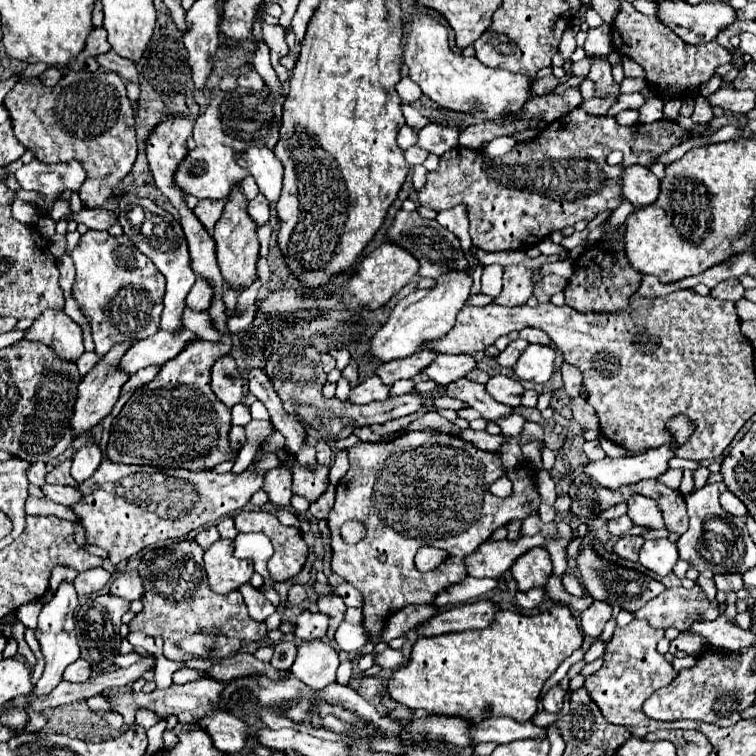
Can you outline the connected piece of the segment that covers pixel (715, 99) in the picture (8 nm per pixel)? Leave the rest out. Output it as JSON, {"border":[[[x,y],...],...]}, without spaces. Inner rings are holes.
{"border":[[[719,88],[717,92],[713,92],[711,96],[707,96],[707,102],[715,108],[723,108],[725,112],[729,110],[731,114],[745,114],[749,110],[753,110],[753,102],[755,102],[755,94],[753,90],[733,90],[733,88]]]}

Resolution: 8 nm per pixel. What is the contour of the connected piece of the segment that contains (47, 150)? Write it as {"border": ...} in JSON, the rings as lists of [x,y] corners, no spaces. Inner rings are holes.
{"border":[[[69,72],[57,86],[47,88],[39,78],[19,80],[15,88],[5,96],[5,108],[11,114],[13,130],[17,140],[35,152],[35,158],[55,164],[79,160],[87,170],[87,180],[79,192],[85,208],[99,208],[107,198],[115,196],[121,190],[123,178],[131,172],[131,166],[137,158],[137,140],[133,126],[133,108],[125,94],[125,82],[115,72]]]}

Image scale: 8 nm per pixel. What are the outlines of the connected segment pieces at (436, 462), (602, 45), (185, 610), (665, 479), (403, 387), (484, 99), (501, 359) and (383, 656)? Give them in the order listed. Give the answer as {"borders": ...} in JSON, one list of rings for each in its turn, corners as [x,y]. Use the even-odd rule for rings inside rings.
{"borders":[[[[435,430],[405,432],[393,438],[391,442],[377,442],[377,444],[357,442],[353,448],[349,448],[349,462],[351,468],[347,470],[347,476],[343,476],[337,484],[335,504],[327,518],[327,526],[331,530],[331,548],[333,548],[331,568],[335,574],[343,576],[363,594],[365,600],[363,628],[367,636],[371,636],[373,640],[379,638],[385,620],[395,610],[401,610],[407,604],[433,604],[433,598],[441,590],[461,582],[467,576],[465,564],[461,562],[465,554],[477,550],[477,546],[487,542],[497,528],[509,524],[511,520],[523,520],[529,514],[535,514],[541,504],[541,496],[537,492],[537,468],[533,464],[517,466],[515,472],[507,472],[495,452],[479,450],[471,442],[465,442],[463,438]],[[501,476],[509,476],[511,482],[515,484],[515,490],[507,498],[497,498],[489,492],[489,484]],[[347,520],[359,520],[367,528],[365,538],[353,546],[341,542],[339,534],[339,526]],[[423,544],[447,550],[449,558],[431,572],[419,572],[413,564],[413,556]],[[379,554],[387,554],[387,560],[379,562],[377,560]]],[[[603,24],[599,28],[591,28],[587,32],[585,46],[583,46],[587,58],[597,58],[597,56],[607,56],[613,52],[611,46],[611,26]]],[[[181,540],[161,548],[147,550],[139,562],[139,574],[145,582],[143,610],[129,622],[129,632],[145,632],[149,636],[163,636],[163,654],[169,660],[181,662],[181,650],[177,650],[177,640],[193,630],[205,630],[205,626],[221,626],[221,642],[213,650],[211,658],[227,658],[243,650],[247,644],[267,638],[267,626],[253,622],[245,610],[241,594],[235,590],[227,596],[213,594],[205,582],[203,568],[203,548],[195,540]]],[[[669,470],[669,472],[665,472],[665,474],[659,478],[659,482],[663,482],[665,486],[677,490],[679,484],[681,484],[681,476],[683,476],[683,470]]],[[[410,379],[398,380],[391,386],[389,397],[397,397],[409,393],[414,386],[414,383]]],[[[413,14],[411,34],[405,46],[405,64],[409,66],[409,78],[419,84],[425,96],[429,96],[439,108],[451,112],[463,112],[473,118],[505,124],[511,118],[521,118],[523,104],[529,100],[533,80],[523,74],[513,74],[503,68],[487,68],[477,58],[463,58],[449,48],[449,30],[427,14]]],[[[515,340],[515,342],[509,342],[509,346],[497,356],[497,362],[499,362],[499,366],[503,366],[503,368],[511,368],[513,366],[513,362],[517,362],[517,358],[521,356],[521,352],[527,348],[527,342],[525,340]]],[[[387,648],[387,650],[383,650],[381,654],[377,654],[375,656],[375,664],[377,666],[381,666],[381,668],[389,668],[389,670],[395,670],[395,668],[399,668],[401,666],[401,650],[391,650],[391,648]]]]}

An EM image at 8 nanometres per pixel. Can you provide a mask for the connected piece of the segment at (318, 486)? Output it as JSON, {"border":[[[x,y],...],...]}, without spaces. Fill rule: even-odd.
{"border":[[[279,450],[277,452],[279,464],[281,466],[289,466],[291,474],[293,474],[293,494],[307,498],[309,502],[315,502],[323,490],[329,484],[329,466],[317,464],[315,468],[303,468],[295,456],[291,456],[287,450]]]}

